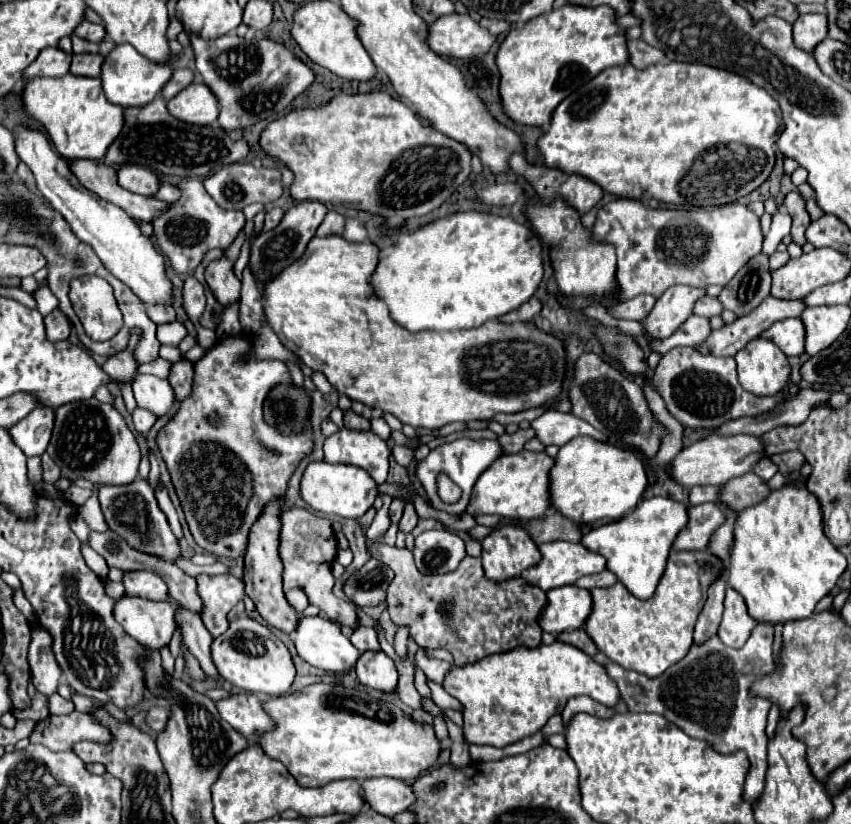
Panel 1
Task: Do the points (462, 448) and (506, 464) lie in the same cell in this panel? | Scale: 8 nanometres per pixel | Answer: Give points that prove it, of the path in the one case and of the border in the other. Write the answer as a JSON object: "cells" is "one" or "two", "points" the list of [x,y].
{"cells":"two","points":[[466,512],[475,483],[504,454]]}

